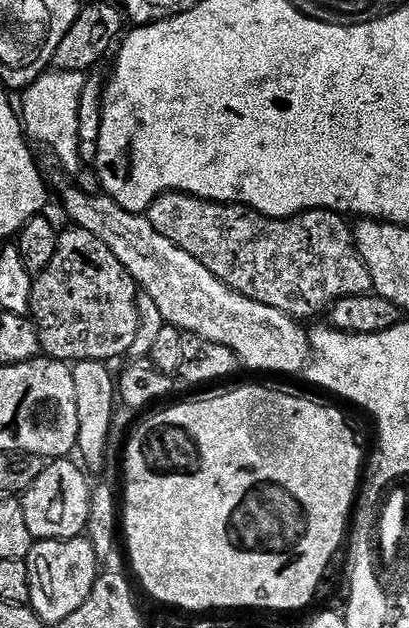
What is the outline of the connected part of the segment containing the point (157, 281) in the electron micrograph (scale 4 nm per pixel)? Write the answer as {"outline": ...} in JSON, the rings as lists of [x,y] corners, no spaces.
{"outline":[[[75,185],[61,195],[61,203],[65,206],[65,215],[72,226],[87,229],[87,233],[95,233],[115,257],[119,257],[119,265],[131,273],[131,277],[137,282],[138,288],[147,293],[147,297],[155,300],[159,313],[163,313],[166,324],[177,327],[183,333],[198,335],[207,341],[215,341],[219,345],[227,345],[236,353],[238,360],[245,363],[253,371],[278,371],[281,375],[293,375],[296,371],[304,372],[311,359],[309,349],[309,337],[300,322],[294,321],[288,315],[284,315],[279,309],[271,309],[271,305],[263,305],[259,301],[251,301],[239,293],[232,291],[227,285],[223,285],[191,253],[183,253],[179,245],[167,241],[163,233],[155,233],[151,221],[144,214],[136,211],[128,211],[118,205],[108,195],[88,195],[83,193]]]}

